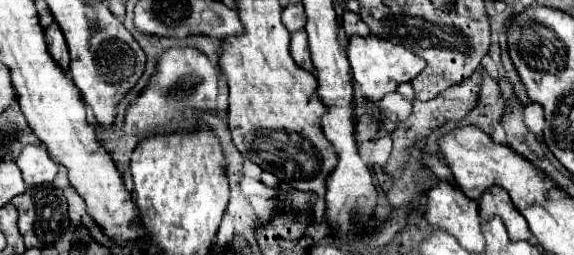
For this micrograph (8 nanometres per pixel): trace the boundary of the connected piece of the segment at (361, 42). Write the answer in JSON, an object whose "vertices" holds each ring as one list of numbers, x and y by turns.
{"vertices":[[351,36,347,44,347,58,351,62,353,78,361,90,365,100,383,100,389,92,395,92,401,82,409,82,423,70,423,58,415,56,403,46,391,44,387,40,379,40,377,36]]}

